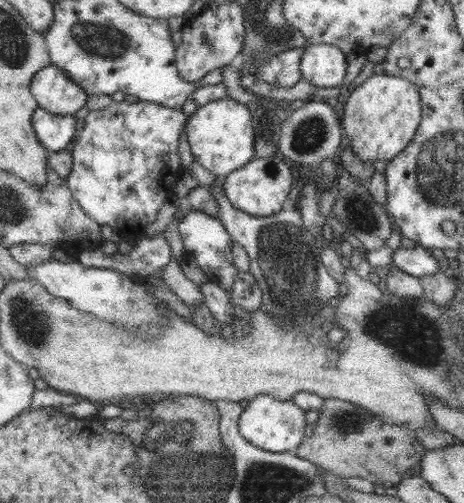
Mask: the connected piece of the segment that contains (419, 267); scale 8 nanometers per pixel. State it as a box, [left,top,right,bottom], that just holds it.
[390,245,439,277]

